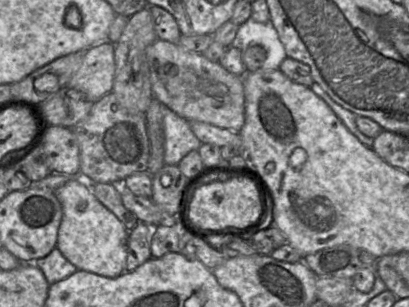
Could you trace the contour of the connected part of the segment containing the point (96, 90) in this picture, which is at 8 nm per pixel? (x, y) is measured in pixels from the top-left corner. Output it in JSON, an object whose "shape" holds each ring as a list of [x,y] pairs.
{"shape":[[[110,41],[89,47],[83,53],[81,66],[71,77],[66,87],[80,91],[91,102],[96,102],[104,95],[112,92],[116,70],[114,51],[115,44]]]}

